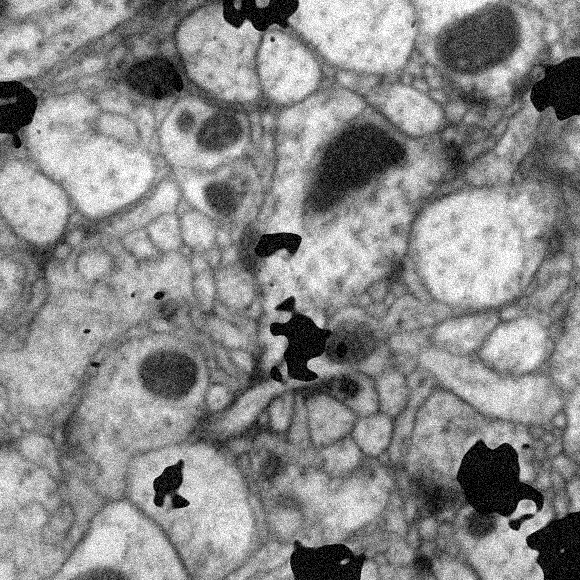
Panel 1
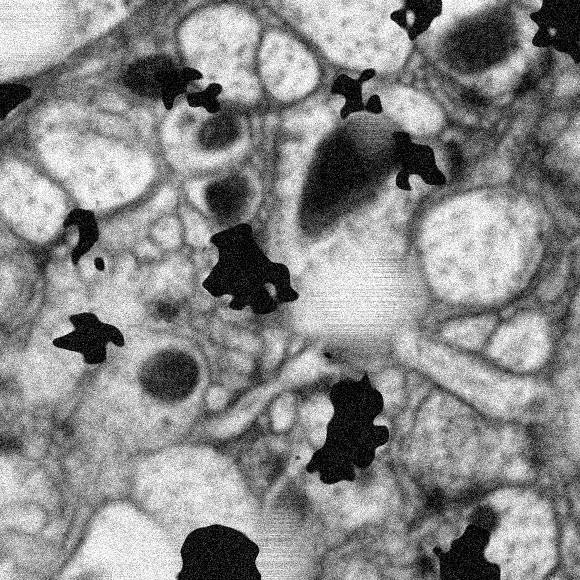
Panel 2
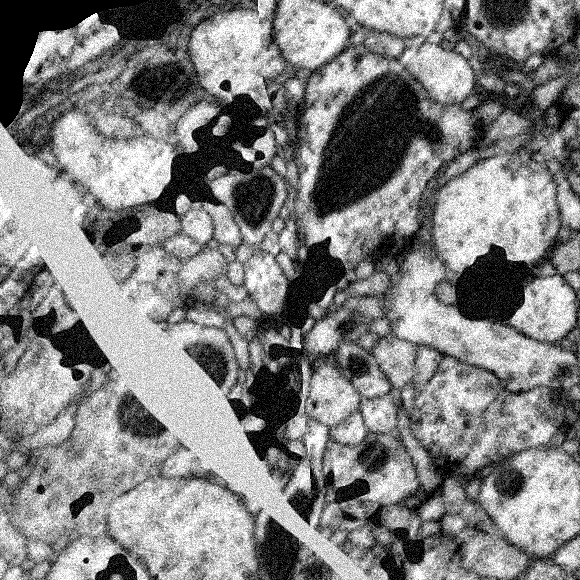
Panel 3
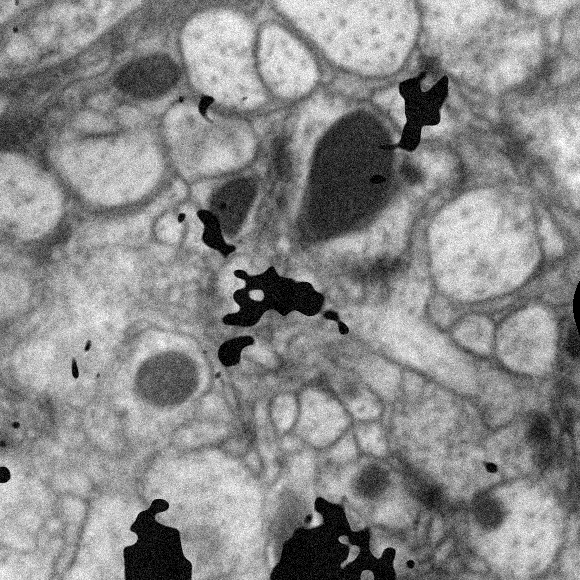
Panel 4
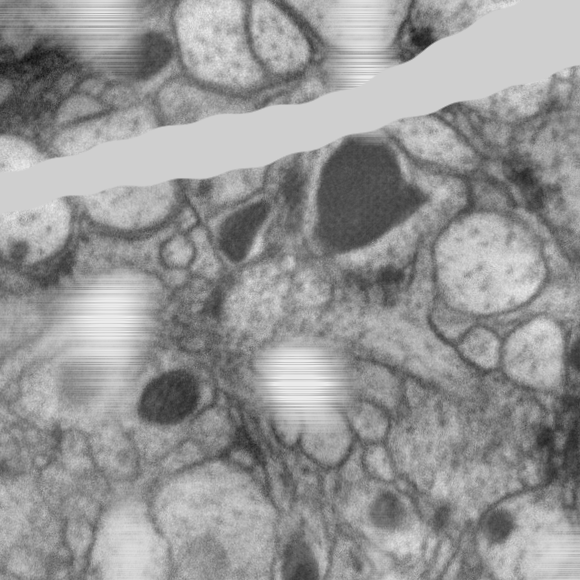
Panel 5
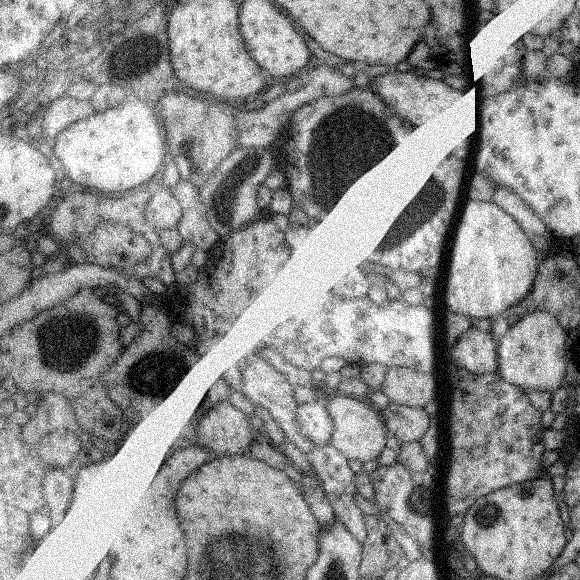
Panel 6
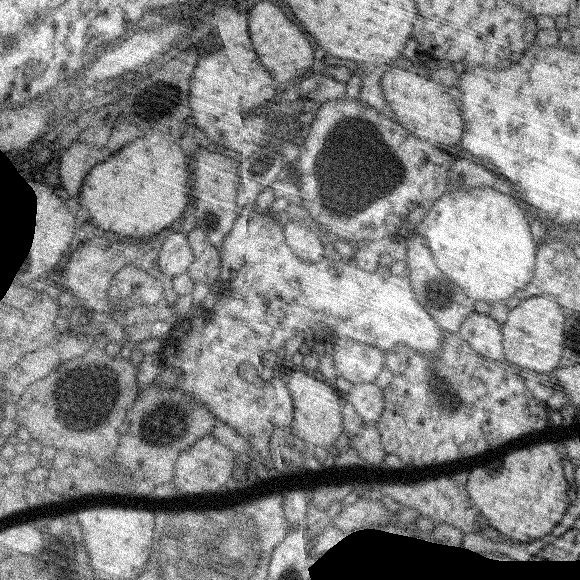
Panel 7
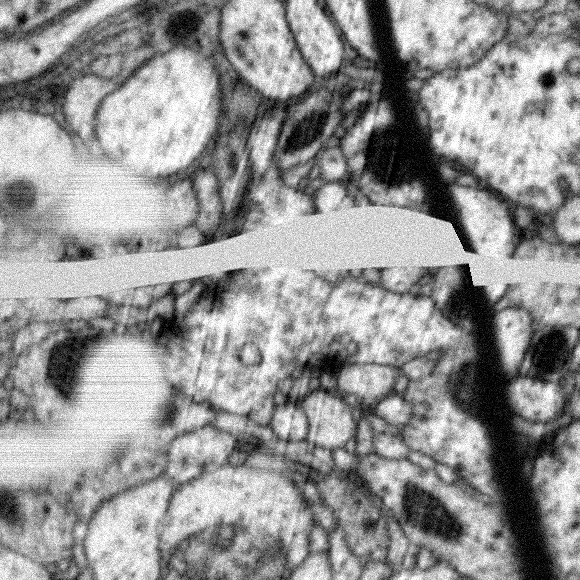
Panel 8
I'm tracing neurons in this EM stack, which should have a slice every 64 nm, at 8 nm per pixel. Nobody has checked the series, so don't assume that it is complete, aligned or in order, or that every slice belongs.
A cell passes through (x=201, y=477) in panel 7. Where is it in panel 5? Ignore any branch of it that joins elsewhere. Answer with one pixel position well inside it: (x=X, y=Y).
(x=215, y=429)

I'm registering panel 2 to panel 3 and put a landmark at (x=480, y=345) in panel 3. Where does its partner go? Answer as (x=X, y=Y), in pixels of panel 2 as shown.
(x=462, y=376)

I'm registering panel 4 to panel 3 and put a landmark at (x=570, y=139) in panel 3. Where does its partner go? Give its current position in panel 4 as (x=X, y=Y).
(x=550, y=172)

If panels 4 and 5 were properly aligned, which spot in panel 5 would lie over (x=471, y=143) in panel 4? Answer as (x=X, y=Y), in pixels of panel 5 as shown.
(x=479, y=169)

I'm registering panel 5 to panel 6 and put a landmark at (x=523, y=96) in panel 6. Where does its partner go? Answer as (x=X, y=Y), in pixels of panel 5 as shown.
(x=549, y=122)

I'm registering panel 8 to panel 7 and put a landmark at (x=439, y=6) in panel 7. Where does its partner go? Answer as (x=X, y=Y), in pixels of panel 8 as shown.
(x=413, y=20)

